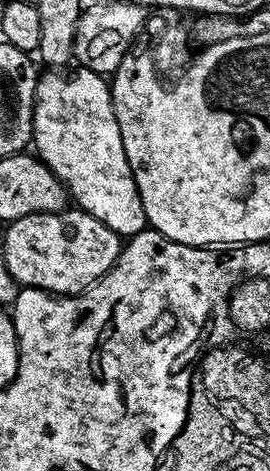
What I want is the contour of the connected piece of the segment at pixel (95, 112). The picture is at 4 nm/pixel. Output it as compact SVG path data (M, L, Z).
M76 67L73 72L65 75L65 72L58 72L49 70L42 73L38 77L36 84L36 96L33 98L33 146L35 146L36 155L45 163L46 166L51 168L52 172L61 182L64 183L67 191L70 193L72 201L80 208L87 211L89 214L95 216L103 224L107 224L112 231L120 235L122 238L130 238L138 234L139 231L146 229L148 222L146 220L146 212L143 210L142 198L139 196L137 185L134 182L133 173L131 172L130 165L127 164L126 152L123 148L122 133L119 132L118 120L115 118L112 87L106 80L104 75L91 72L90 69L85 67Z

